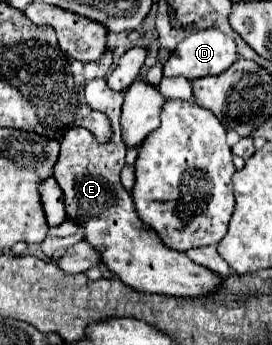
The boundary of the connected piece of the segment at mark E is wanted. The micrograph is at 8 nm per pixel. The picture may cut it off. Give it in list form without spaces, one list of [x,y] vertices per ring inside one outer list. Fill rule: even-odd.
[[[91,79],[85,83],[85,101],[89,107],[109,115],[115,137],[113,143],[101,147],[87,129],[71,129],[63,135],[53,175],[63,191],[67,219],[83,229],[85,241],[101,255],[101,263],[129,287],[163,295],[201,295],[201,291],[209,291],[209,287],[213,287],[221,277],[207,267],[197,265],[185,253],[165,247],[159,235],[141,223],[135,213],[131,193],[119,181],[119,171],[125,165],[127,151],[119,125],[123,93],[111,91],[105,79]]]

